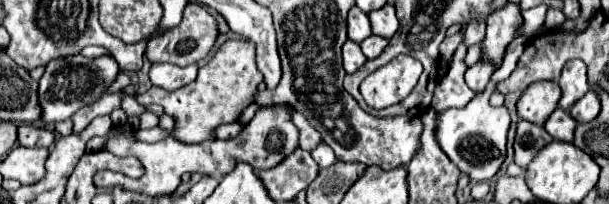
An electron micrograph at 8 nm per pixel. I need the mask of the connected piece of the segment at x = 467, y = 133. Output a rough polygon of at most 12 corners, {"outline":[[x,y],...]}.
{"outline":[[529,38],[507,47],[486,90],[438,114],[436,138],[470,180],[506,158],[510,114],[490,106]]}

